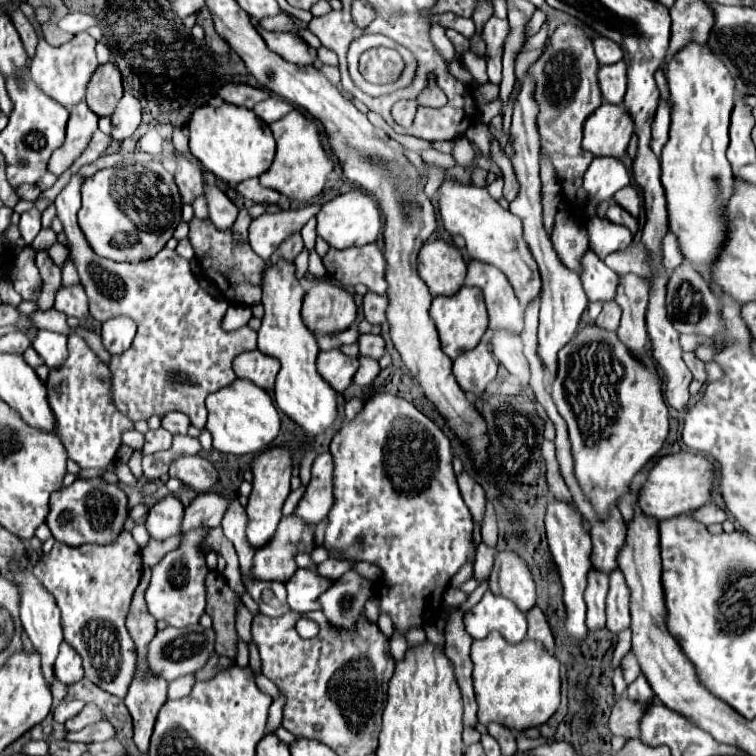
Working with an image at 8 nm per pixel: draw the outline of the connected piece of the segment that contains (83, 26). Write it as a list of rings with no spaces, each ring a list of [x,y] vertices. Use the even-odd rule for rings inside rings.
[[[69,13],[65,19],[59,21],[59,27],[73,33],[73,35],[81,33],[81,31],[87,31],[93,25],[97,25],[97,19],[89,13]]]

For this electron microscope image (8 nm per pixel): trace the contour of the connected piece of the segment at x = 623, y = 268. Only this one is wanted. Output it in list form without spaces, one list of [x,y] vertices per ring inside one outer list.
[[[631,243],[627,249],[617,251],[613,255],[607,255],[603,259],[603,263],[613,269],[615,273],[637,273],[641,277],[645,277],[647,281],[651,281],[651,271],[647,265],[647,253],[643,249],[641,243]]]

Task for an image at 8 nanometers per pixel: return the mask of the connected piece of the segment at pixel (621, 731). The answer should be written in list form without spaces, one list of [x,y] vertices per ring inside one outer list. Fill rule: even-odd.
[[[621,697],[615,703],[611,719],[609,719],[609,727],[611,727],[613,735],[623,735],[627,739],[639,737],[639,723],[641,723],[641,717],[645,715],[647,707],[649,707],[649,703],[641,705],[629,697]]]

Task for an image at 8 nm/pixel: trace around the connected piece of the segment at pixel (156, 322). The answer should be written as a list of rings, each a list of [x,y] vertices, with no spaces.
[[[75,173],[57,195],[55,205],[67,235],[69,259],[89,297],[89,311],[99,323],[119,315],[127,315],[137,323],[131,349],[123,357],[113,357],[109,363],[113,403],[133,423],[147,421],[153,415],[165,417],[171,411],[181,411],[191,417],[195,427],[203,429],[207,421],[207,395],[235,381],[233,359],[257,347],[257,333],[249,327],[223,331],[221,321],[229,303],[203,291],[191,273],[189,261],[167,247],[139,263],[121,263],[95,255],[77,225],[81,183],[83,179]]]

